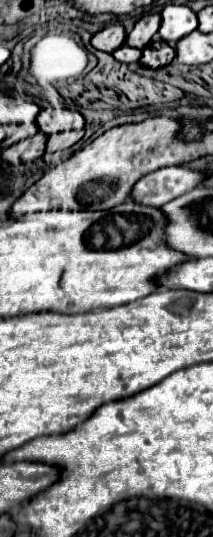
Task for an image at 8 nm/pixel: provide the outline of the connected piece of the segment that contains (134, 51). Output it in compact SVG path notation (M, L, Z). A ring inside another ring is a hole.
M123 45L123 47L119 47L117 51L113 51L113 57L115 57L117 61L121 61L121 63L133 63L133 61L139 61L139 59L141 59L141 49Z

